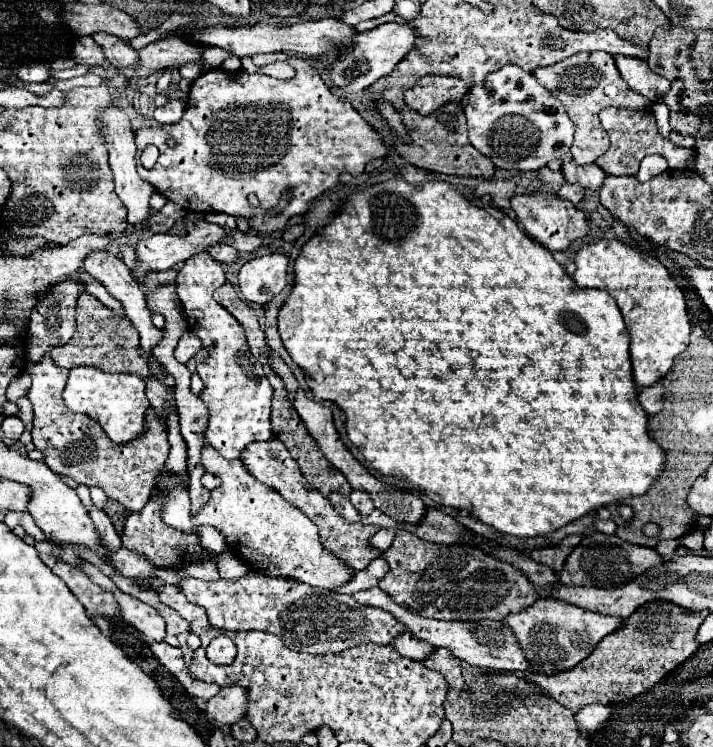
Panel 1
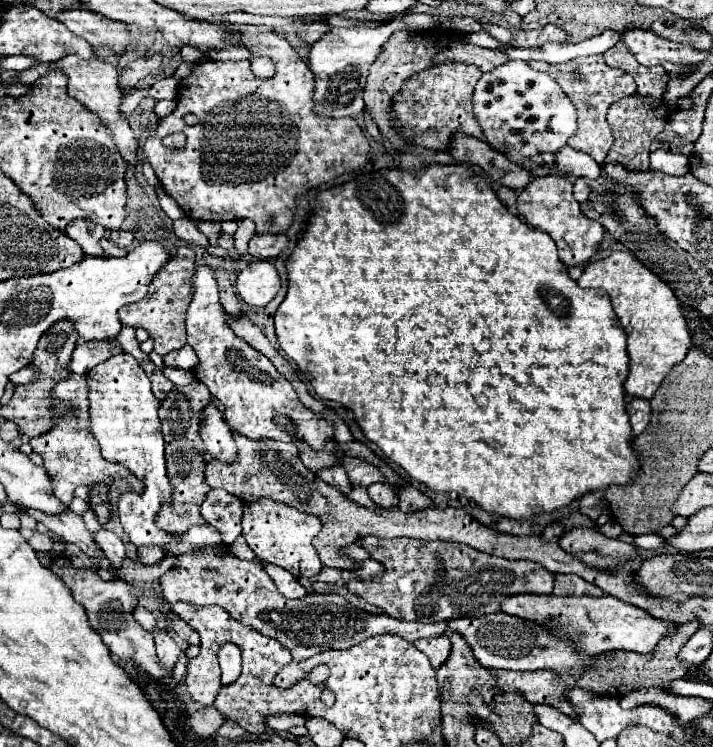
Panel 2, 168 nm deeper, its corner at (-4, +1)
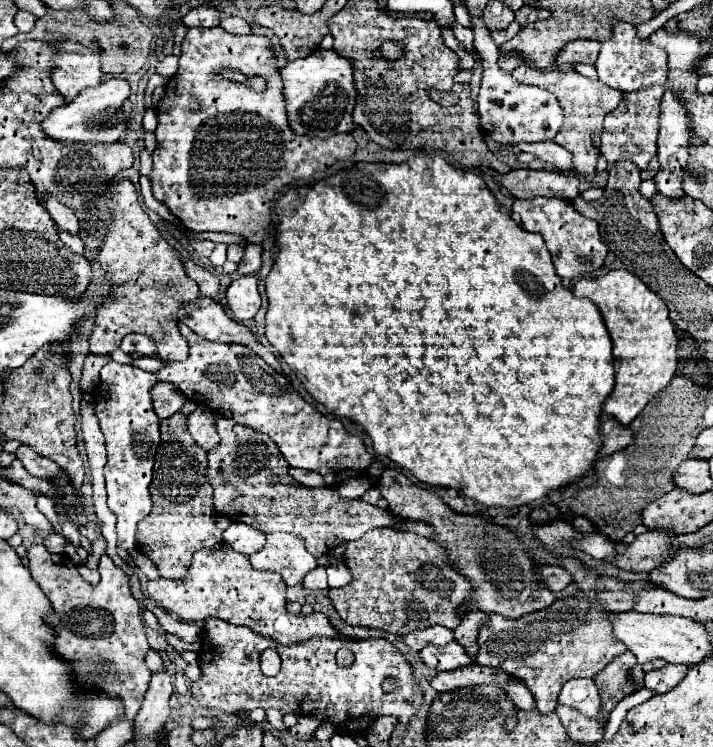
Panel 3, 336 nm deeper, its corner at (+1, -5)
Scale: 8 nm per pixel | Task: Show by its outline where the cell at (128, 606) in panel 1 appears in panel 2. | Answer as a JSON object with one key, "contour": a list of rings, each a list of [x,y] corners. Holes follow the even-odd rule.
{"contour":[[[156,628],[152,630],[152,636],[154,636],[154,642],[156,642],[156,654],[160,658],[160,664],[166,668],[166,670],[172,670],[176,660],[178,660],[178,654],[180,654],[180,648],[178,644],[170,638],[170,634],[162,628]]]}

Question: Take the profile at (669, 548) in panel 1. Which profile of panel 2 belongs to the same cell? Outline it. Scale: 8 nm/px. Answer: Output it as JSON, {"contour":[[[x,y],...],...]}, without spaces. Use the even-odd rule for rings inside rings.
{"contour":[[[642,534],[642,536],[636,536],[634,544],[638,544],[638,548],[646,548],[646,550],[658,550],[666,544],[666,540],[658,534]]]}

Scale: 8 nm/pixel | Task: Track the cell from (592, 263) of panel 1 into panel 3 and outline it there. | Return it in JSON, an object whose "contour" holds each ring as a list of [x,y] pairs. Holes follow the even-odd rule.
{"contour":[[[611,270],[601,278],[581,278],[573,286],[573,294],[577,298],[589,298],[599,308],[609,330],[613,340],[615,388],[603,402],[603,414],[613,416],[627,426],[675,376],[677,336],[667,306],[641,282],[641,278],[627,270]]]}

